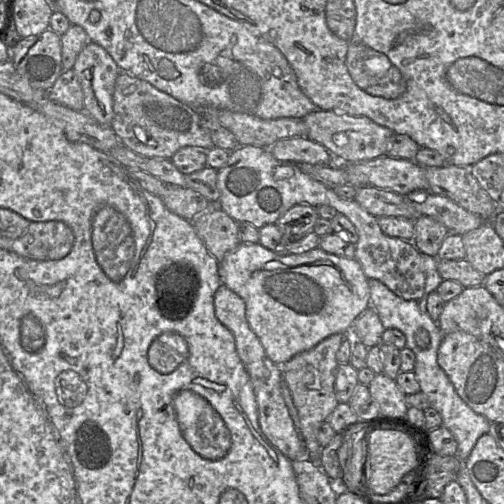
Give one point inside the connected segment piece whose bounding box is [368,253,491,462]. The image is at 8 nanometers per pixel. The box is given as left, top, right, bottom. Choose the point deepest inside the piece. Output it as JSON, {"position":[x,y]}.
{"position":[423,335]}

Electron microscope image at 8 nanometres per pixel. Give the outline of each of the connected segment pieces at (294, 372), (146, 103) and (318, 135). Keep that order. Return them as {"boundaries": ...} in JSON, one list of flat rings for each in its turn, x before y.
{"boundaries":[[[336,333,328,336,310,350,296,354,281,366,283,380,292,394,292,399,300,419,300,434,308,457,319,464,321,445,317,440,317,432,324,421,328,421,331,413,339,403,335,395,336,370,338,368,337,351,343,340,350,333]],[[120,71,115,82,113,111,114,117,110,127,119,137,122,145,142,156,171,159,172,156,183,147,193,146,206,151,214,147,209,132,201,125,202,117,194,108,158,90,149,82,124,71]],[[315,110,302,118,307,129,307,138,321,144,342,164,369,161,387,156,394,132,376,124,367,117,354,117,345,113]]]}

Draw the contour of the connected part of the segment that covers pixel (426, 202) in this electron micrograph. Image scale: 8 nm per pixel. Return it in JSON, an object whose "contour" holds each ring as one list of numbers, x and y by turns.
{"contour":[[431,191,414,192,408,196,419,213,443,224,449,233,464,235,485,221,447,197]]}

